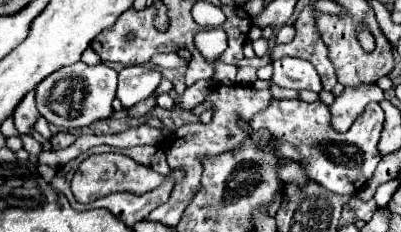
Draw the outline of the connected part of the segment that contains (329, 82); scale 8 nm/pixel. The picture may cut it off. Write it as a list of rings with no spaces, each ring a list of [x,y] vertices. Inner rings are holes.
[[[294,22],[296,28],[296,36],[290,44],[280,44],[270,52],[270,62],[280,60],[284,56],[292,56],[292,58],[302,58],[314,64],[316,72],[322,78],[322,86],[324,90],[332,90],[336,84],[336,74],[334,74],[334,66],[328,58],[328,50],[324,46],[324,42],[318,38],[316,26],[314,22]]]

